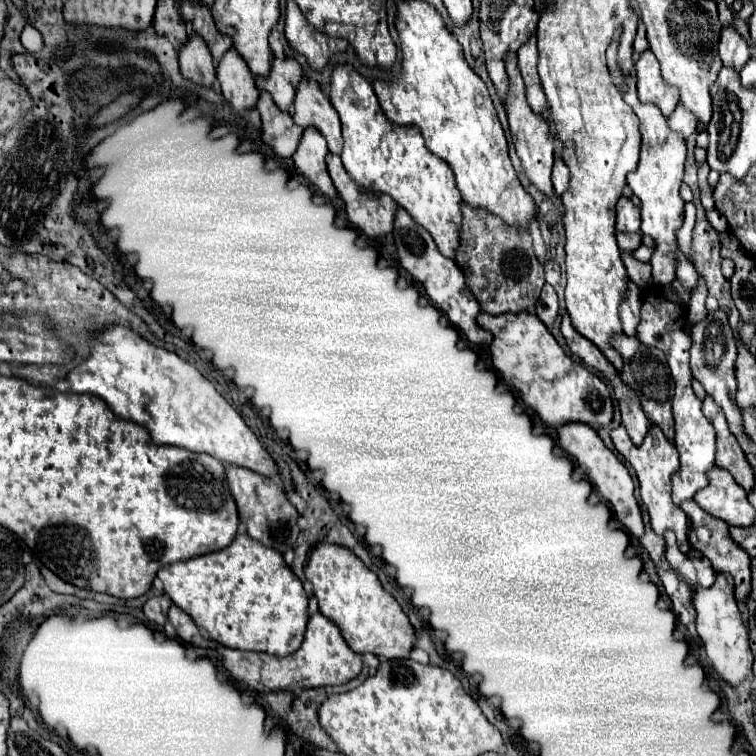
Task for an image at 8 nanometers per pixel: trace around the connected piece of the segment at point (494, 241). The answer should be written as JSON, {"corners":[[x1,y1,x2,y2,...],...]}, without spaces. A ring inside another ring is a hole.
{"corners":[[465,204,461,248,457,250,455,262,463,270,467,286,477,298,483,312,493,316,507,312,535,312,537,298,545,284,545,276,543,264,539,264,533,254,529,234,519,236,515,226,505,226,499,218,493,218,485,210,473,210]]}

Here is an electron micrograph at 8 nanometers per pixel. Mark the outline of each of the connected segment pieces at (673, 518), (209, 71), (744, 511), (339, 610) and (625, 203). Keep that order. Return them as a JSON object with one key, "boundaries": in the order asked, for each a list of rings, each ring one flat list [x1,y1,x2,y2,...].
{"boundaries":[[[617,426,611,432,611,440,613,440,617,452,623,454,625,460,635,468,635,474,637,474,639,486,641,486,641,500,651,516,651,526,657,532,657,536,665,536,665,532,671,530,677,536,677,544,679,544,681,552,689,552,691,546,689,546,689,538,687,538,687,532,689,532,687,530,687,516,671,500,671,480,673,480,673,474,679,470,679,454,677,454,675,446,667,442,667,438,663,436,661,430,657,430,657,426,651,426,649,434,645,436,641,446,635,446,631,442,631,438,627,436,623,426]],[[191,36,185,46,179,48,179,66,181,74,205,88,213,88,215,84,215,66,209,54,209,48,199,36]],[[711,470,709,486,695,494,695,502,711,516,725,520,729,526,749,528,755,524,755,508,745,490,737,486,735,478,727,470]],[[321,542,313,546,305,564,305,578,313,584,313,594,319,600,319,612,335,622,357,654,371,652,385,658,405,658,415,644,415,630,403,614,397,600,387,594,377,578,351,550]],[[619,198,617,202,617,232,639,232,641,224,641,212,639,208,631,202,631,198]]]}

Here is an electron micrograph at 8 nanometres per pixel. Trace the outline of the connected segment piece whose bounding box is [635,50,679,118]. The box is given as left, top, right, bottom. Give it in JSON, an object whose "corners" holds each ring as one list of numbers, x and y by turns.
{"corners":[[645,50,635,62,637,72,637,92,641,104,655,104,665,118,675,110,679,102,677,88,669,88,659,72,659,62,653,58,651,50]]}

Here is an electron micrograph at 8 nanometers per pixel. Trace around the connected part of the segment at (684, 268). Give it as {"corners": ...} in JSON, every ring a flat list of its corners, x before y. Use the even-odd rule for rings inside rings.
{"corners":[[679,252,679,264,677,264,677,280,687,286,687,290,691,292,697,284,697,272,693,268,693,264]]}

